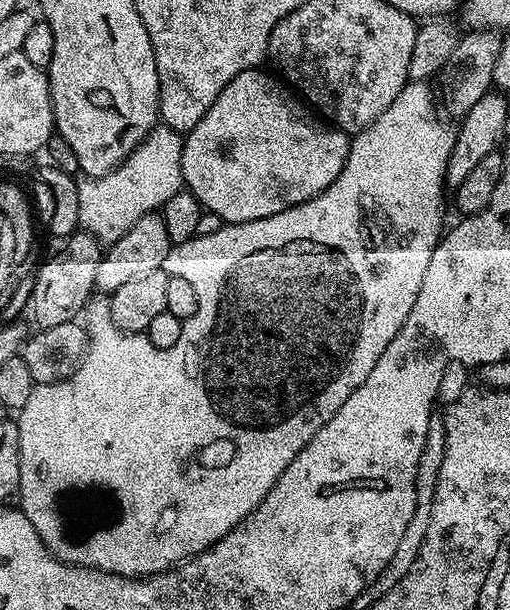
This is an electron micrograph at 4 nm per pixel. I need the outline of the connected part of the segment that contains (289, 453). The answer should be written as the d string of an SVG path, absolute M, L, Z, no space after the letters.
M409 81L402 89L402 93L398 93L398 97L394 97L394 101L390 101L390 109L386 109L386 113L382 113L382 117L375 119L365 131L355 132L354 138L348 145L348 160L342 173L326 190L318 193L318 197L305 203L299 203L297 207L291 207L282 213L274 213L265 219L249 223L229 223L221 226L218 233L197 235L195 239L188 240L186 247L187 250L192 250L192 264L186 268L186 271L190 285L194 285L194 293L198 293L198 313L194 313L194 317L184 320L182 337L178 337L178 345L170 345L170 349L158 349L154 345L150 345L147 334L118 329L118 325L114 325L114 321L110 317L108 299L104 297L89 299L86 308L88 354L85 355L84 360L81 361L76 372L69 379L64 379L60 383L35 384L30 393L30 401L26 401L26 405L18 412L18 426L20 428L20 489L18 492L20 503L18 503L18 507L24 512L30 525L34 525L34 529L38 533L38 537L42 537L45 547L56 558L64 563L92 567L96 571L114 573L127 579L143 579L149 575L161 575L172 567L180 566L184 560L190 559L194 555L201 555L222 537L226 537L226 533L230 533L230 529L239 525L264 500L266 493L270 493L270 489L274 489L278 477L282 477L286 465L290 465L290 461L294 461L294 457L298 457L298 453L302 453L302 449L306 449L306 445L314 437L314 433L318 433L318 429L325 427L330 421L330 417L334 417L334 413L338 413L338 409L342 409L346 397L350 397L350 393L354 393L354 389L358 389L358 385L362 385L362 381L366 381L366 377L370 377L370 369L374 369L374 365L378 365L378 357L382 357L382 353L386 353L386 345L390 345L390 341L394 341L394 337L402 329L406 317L410 317L410 309L414 309L414 301L418 301L418 289L422 289L422 277L426 277L430 257L434 257L436 244L442 238L440 222L444 219L444 178L450 174L448 162L452 156L456 137L453 128L451 126L448 128L440 120L440 115L436 112L436 103L432 100L432 91L428 86L429 84L424 81Z

